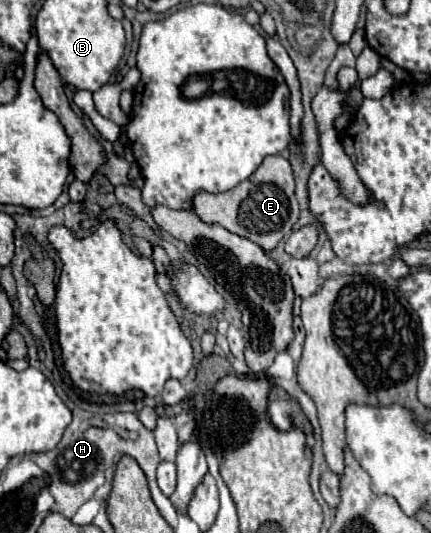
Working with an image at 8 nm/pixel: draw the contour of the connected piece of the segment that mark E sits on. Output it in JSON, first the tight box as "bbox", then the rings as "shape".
{"bbox":[192,155,298,251],"shape":[[[280,155],[266,157],[262,165],[252,173],[252,177],[238,183],[234,189],[226,193],[196,193],[192,199],[192,211],[204,223],[218,223],[230,233],[258,243],[264,251],[272,251],[298,221],[298,201],[294,197],[294,177],[290,163]]]}

